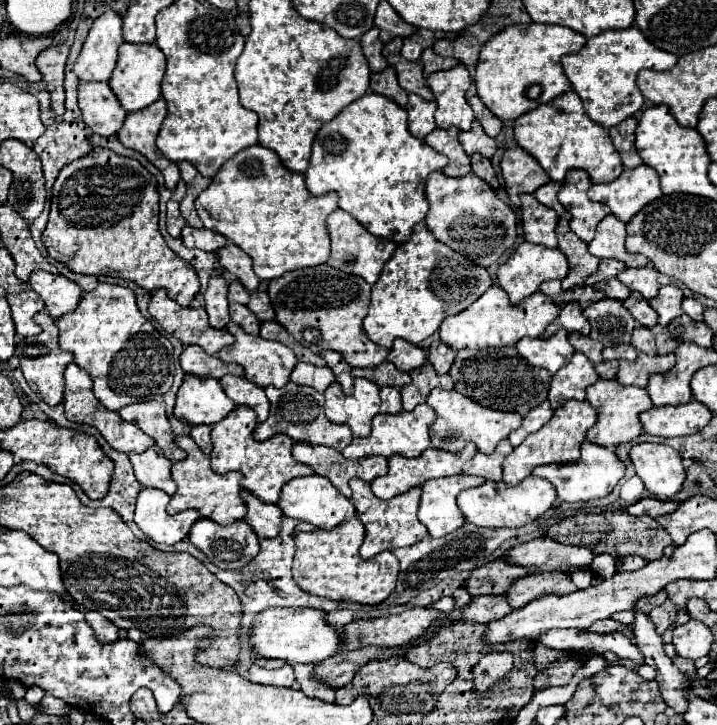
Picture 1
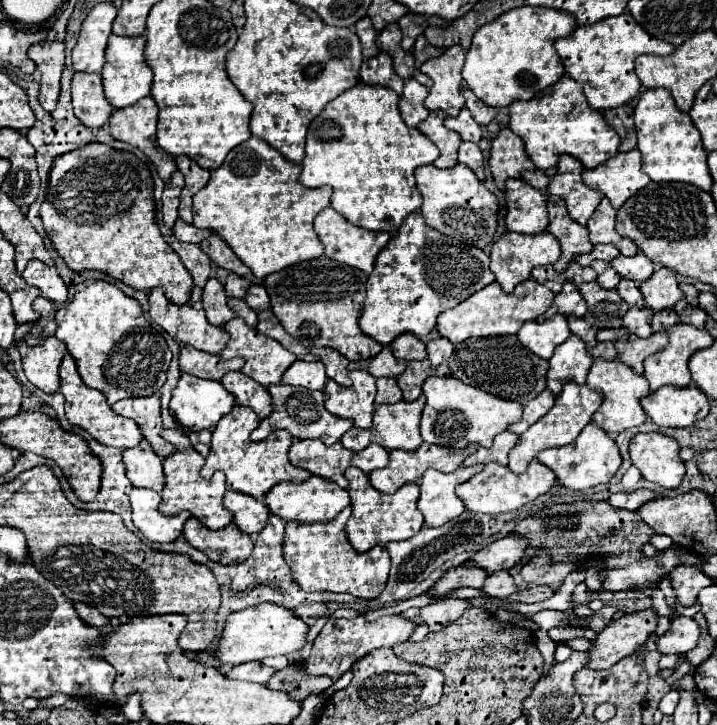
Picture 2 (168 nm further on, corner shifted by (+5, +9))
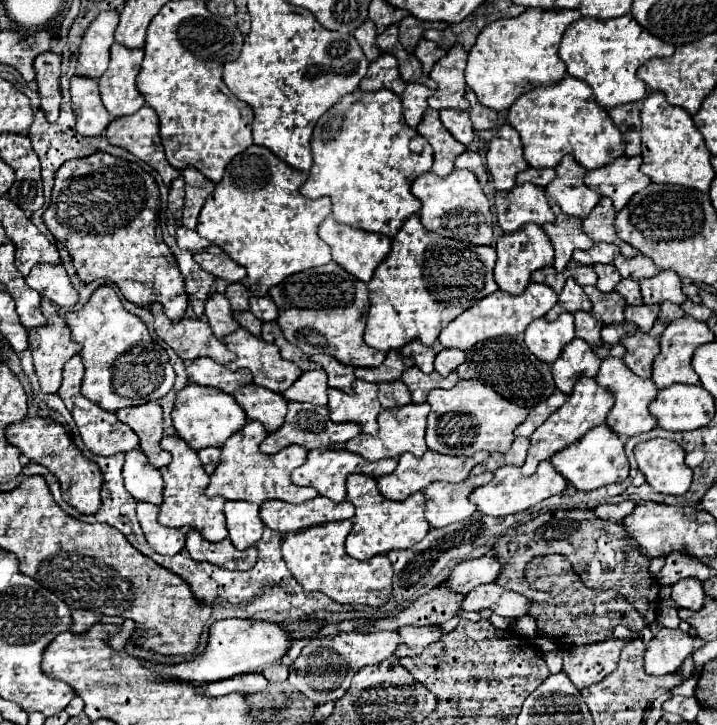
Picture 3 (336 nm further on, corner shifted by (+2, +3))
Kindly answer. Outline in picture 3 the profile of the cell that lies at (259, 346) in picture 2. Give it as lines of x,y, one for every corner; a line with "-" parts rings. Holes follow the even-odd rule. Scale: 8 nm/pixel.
239,328
235,330
233,334
225,336
225,346
237,354
237,358
229,364
231,370
239,370
239,368
249,368
253,372
253,384
257,386
263,386
271,392
277,392
277,394
283,394
303,372
297,364
293,362
285,362
277,350
277,346
265,342
263,338
255,338
253,334
249,334
245,328

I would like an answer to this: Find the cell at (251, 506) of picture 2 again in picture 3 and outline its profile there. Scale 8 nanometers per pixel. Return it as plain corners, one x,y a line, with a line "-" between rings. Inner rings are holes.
225,502
223,514
227,518
229,538
237,550
245,550
253,546
261,534
265,524
259,518
259,506
251,502

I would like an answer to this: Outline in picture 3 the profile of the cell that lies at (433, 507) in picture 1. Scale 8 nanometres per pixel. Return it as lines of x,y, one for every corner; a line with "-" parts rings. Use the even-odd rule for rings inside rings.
483,472
479,476
471,474
461,484
449,482
433,482
425,488
425,518
433,528
443,528
453,522
461,522
469,518
477,506
469,502
469,494
487,484
493,478
493,472

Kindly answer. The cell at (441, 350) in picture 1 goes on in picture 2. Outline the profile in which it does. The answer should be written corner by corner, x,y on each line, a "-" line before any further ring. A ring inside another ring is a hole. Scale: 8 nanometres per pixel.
442,336
430,340
430,342
426,344
426,348
428,348
428,360
432,362
432,366
446,364
448,358
452,356
452,352
454,352
452,342
446,340
446,338
442,338

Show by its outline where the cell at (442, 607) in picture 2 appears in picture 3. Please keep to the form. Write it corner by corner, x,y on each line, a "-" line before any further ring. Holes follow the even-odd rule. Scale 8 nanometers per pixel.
405,626
401,630
397,630
399,636
401,636
401,642
395,650
395,656
397,658
403,658
403,656
415,656
415,654
421,654
423,648
427,648
431,642
435,642
437,638
443,636
443,632
437,628
437,626
423,626
423,628
417,628
417,626

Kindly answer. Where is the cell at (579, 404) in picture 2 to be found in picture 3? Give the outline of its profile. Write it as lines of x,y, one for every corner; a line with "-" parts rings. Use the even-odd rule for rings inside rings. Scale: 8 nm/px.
579,378
577,384
575,384
575,388
573,388
573,392
571,392
571,396
567,398
567,402
565,402
559,410
555,410
555,412
533,432
527,460
525,460
525,464
521,466
523,474
525,474
525,476
531,476
531,474
535,472
535,468
539,466
539,462
549,460
555,452
567,448
569,444
577,442
577,440
579,440
585,432
589,432
591,428
603,424
605,418
607,418
607,414
609,414
609,410
613,408
613,404
615,404
613,394
611,394
609,390
597,386
595,378

